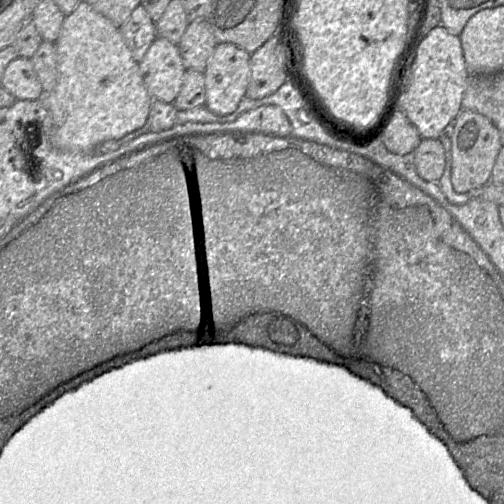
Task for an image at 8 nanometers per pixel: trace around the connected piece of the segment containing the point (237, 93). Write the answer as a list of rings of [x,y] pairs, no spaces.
[[[217,43],[205,68],[204,79],[205,106],[219,116],[231,114],[246,96],[250,80],[250,54],[230,43]]]

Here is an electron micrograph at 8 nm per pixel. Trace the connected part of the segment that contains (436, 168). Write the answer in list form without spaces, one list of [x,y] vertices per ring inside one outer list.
[[[439,139],[421,140],[412,151],[417,174],[429,182],[439,182],[445,169],[445,151]]]

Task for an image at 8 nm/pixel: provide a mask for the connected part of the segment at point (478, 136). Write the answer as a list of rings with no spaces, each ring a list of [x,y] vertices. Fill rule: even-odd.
[[[461,110],[455,118],[452,135],[451,183],[458,193],[479,191],[491,182],[491,173],[502,143],[499,132],[484,115]]]

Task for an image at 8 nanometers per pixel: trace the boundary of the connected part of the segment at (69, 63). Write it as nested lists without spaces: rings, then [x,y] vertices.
[[[81,1],[63,21],[60,35],[55,42],[58,82],[43,98],[43,104],[52,118],[51,143],[61,150],[91,152],[107,140],[121,139],[141,128],[149,115],[153,98],[149,94],[136,62],[120,28]]]

